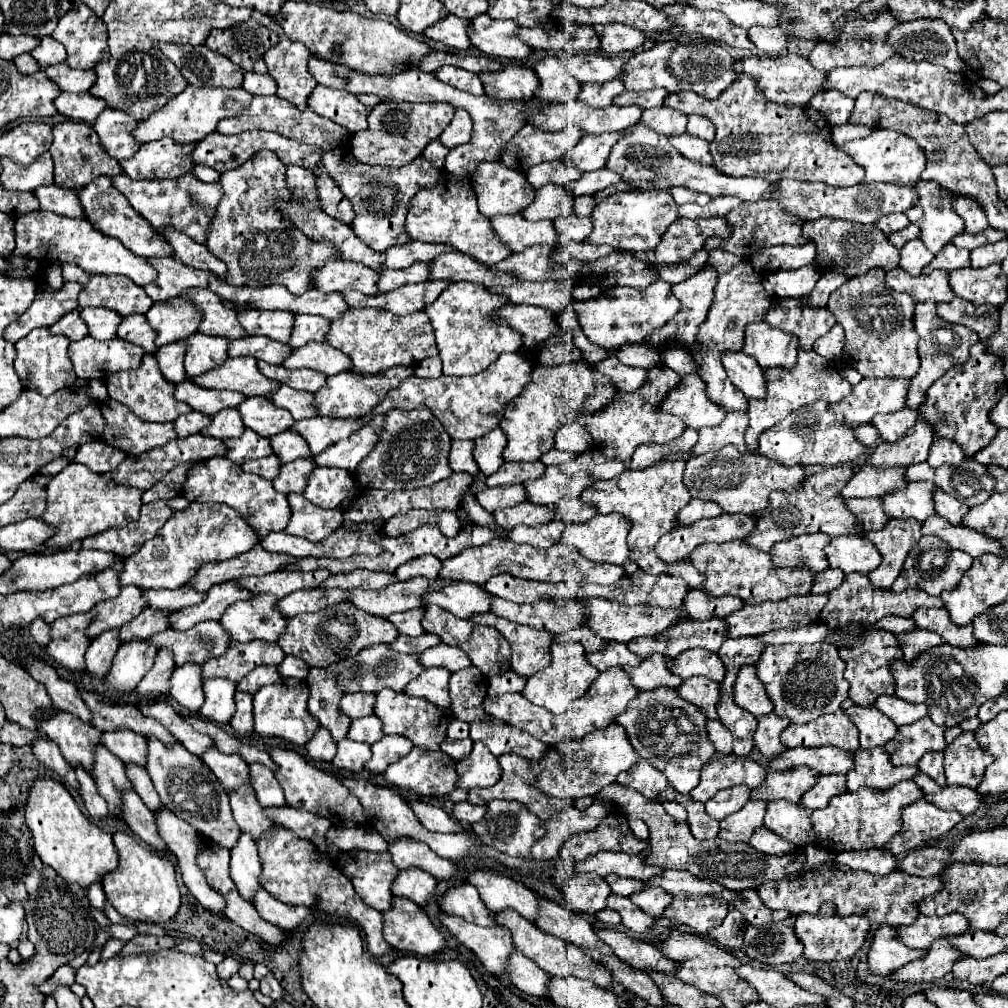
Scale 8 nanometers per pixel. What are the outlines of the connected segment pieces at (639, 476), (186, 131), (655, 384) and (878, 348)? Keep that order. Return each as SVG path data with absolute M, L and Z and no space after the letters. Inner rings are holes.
M661 460L661 462L657 462L645 470L625 470L617 478L595 480L581 494L581 500L587 502L589 506L597 508L601 514L619 512L631 522L631 530L629 530L631 556L629 558L633 562L637 562L641 570L651 572L651 574L661 574L661 572L677 574L679 578L683 578L689 584L689 588L699 588L701 586L701 574L697 574L697 570L691 566L689 558L683 558L681 562L677 562L677 566L667 566L655 554L657 540L663 534L667 534L671 528L675 528L677 510L681 510L691 500L689 492L685 490L685 486L681 482L683 468L685 468L683 460Z
M187 84L185 90L175 98L171 98L163 108L151 112L149 118L137 122L137 128L131 132L131 136L137 142L151 142L169 136L177 144L197 144L207 134L215 132L215 126L221 118L239 116L249 106L251 98L253 96L243 88L215 88L215 86Z
M653 366L647 370L647 380L639 390L635 392L619 390L607 406L594 414L582 415L576 421L588 428L594 445L603 448L601 453L607 458L615 458L615 460L629 464L637 446L647 444L647 442L667 444L683 434L685 424L681 422L681 418L671 416L671 414L657 414L657 404L661 402L661 398L665 398L665 394L673 386L677 386L677 380L681 380L681 376L673 372L671 368Z
M869 270L869 274L849 278L837 288L827 302L827 310L845 328L843 360L867 378L911 378L919 370L917 334L911 326L915 310L909 294L897 294L885 288L885 274L881 270Z

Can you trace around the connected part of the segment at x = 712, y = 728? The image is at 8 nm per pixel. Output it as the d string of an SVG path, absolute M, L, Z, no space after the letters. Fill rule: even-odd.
M719 720L707 722L707 736L709 736L711 744L715 746L715 752L731 754L731 732Z

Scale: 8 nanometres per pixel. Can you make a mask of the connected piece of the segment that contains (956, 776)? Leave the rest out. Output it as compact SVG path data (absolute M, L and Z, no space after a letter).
M963 732L945 748L945 776L949 786L977 788L993 756L981 752L973 732Z

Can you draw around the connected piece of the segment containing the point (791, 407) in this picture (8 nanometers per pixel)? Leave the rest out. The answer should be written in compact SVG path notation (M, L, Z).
M799 350L799 360L793 368L767 368L765 370L765 382L767 382L767 398L765 400L751 400L749 404L749 428L745 432L747 450L753 452L757 448L757 438L761 432L775 426L779 420L783 420L789 414L795 414L799 408L809 406L811 402L825 400L827 404L835 404L841 398L845 398L851 392L851 384L841 378L837 372L837 366L825 358L821 358L813 350Z

